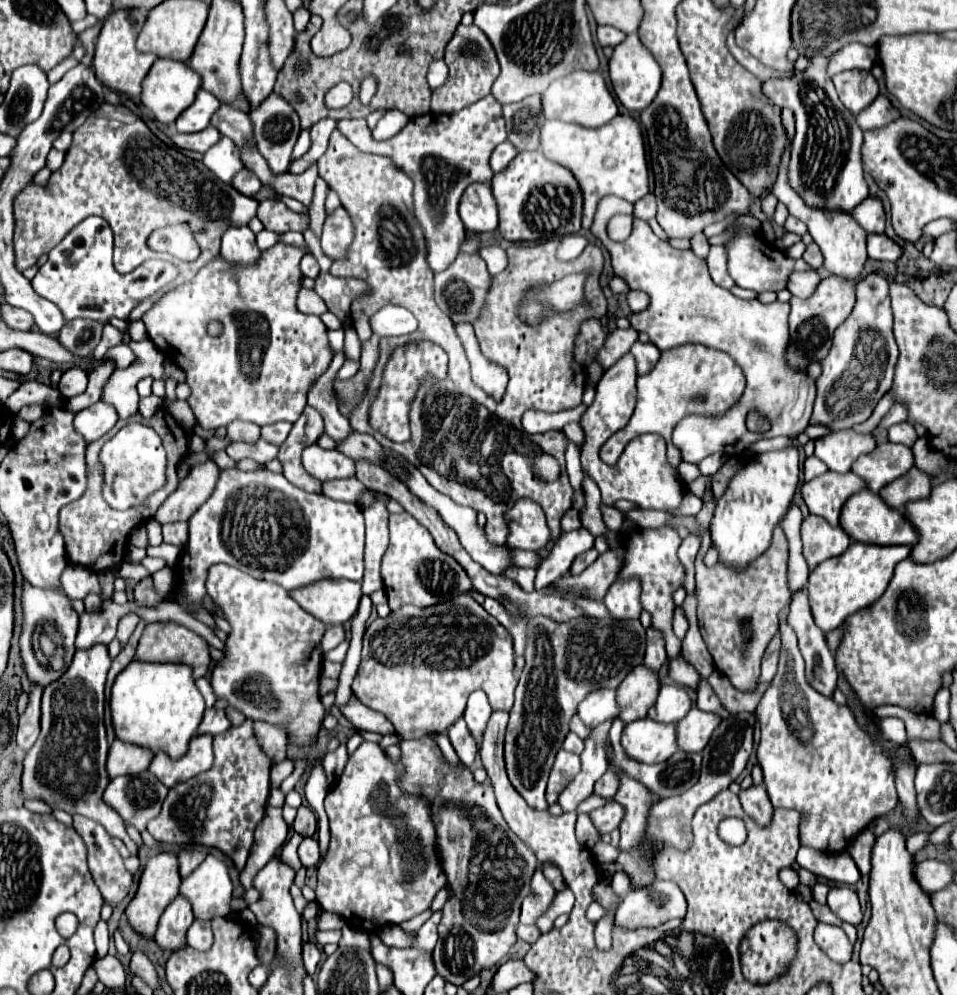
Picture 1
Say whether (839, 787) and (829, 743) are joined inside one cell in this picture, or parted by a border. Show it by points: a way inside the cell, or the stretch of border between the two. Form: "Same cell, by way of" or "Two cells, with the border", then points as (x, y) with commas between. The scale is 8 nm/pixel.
Same cell, by way of (825, 775)

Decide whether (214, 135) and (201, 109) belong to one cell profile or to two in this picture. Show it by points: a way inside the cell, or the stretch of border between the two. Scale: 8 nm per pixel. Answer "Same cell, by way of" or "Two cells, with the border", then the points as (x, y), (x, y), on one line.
Two cells, with the border (174, 131), (178, 131), (181, 133), (198, 133), (202, 130), (205, 130), (206, 128), (208, 128), (208, 126), (211, 125)

